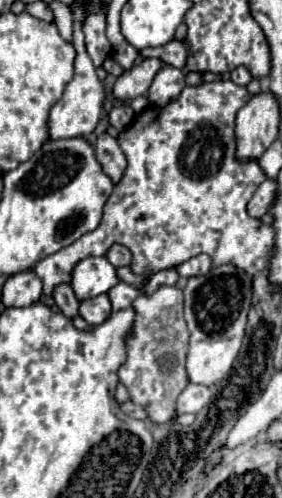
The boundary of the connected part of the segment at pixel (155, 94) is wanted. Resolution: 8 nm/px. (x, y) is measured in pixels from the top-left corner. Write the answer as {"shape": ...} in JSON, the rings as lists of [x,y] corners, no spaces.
{"shape":[[[167,65],[155,75],[155,79],[153,79],[151,87],[149,87],[147,99],[149,99],[149,103],[153,103],[157,107],[165,107],[173,99],[177,99],[183,89],[185,89],[183,71]]]}

